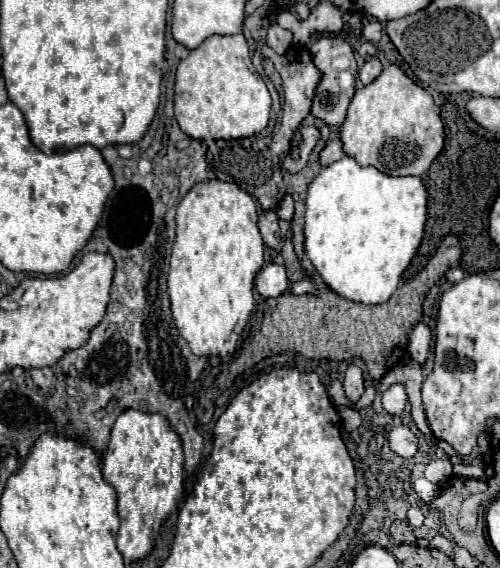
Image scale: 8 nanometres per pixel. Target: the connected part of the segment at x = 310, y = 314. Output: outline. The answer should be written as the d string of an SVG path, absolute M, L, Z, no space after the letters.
M446 236L442 240L438 252L432 256L432 260L426 264L426 268L410 282L400 286L392 298L384 304L376 306L366 306L366 304L356 304L350 302L336 292L332 292L318 274L314 274L314 286L318 294L304 294L304 296L294 296L290 292L264 300L258 310L260 310L260 328L254 330L251 337L251 352L254 363L258 363L262 358L286 352L286 350L296 350L306 358L314 360L348 360L350 358L362 358L368 366L368 374L374 380L380 380L406 352L408 344L408 334L416 322L422 318L422 304L436 282L442 274L446 274L448 268L456 266L462 258L462 246L456 236Z

